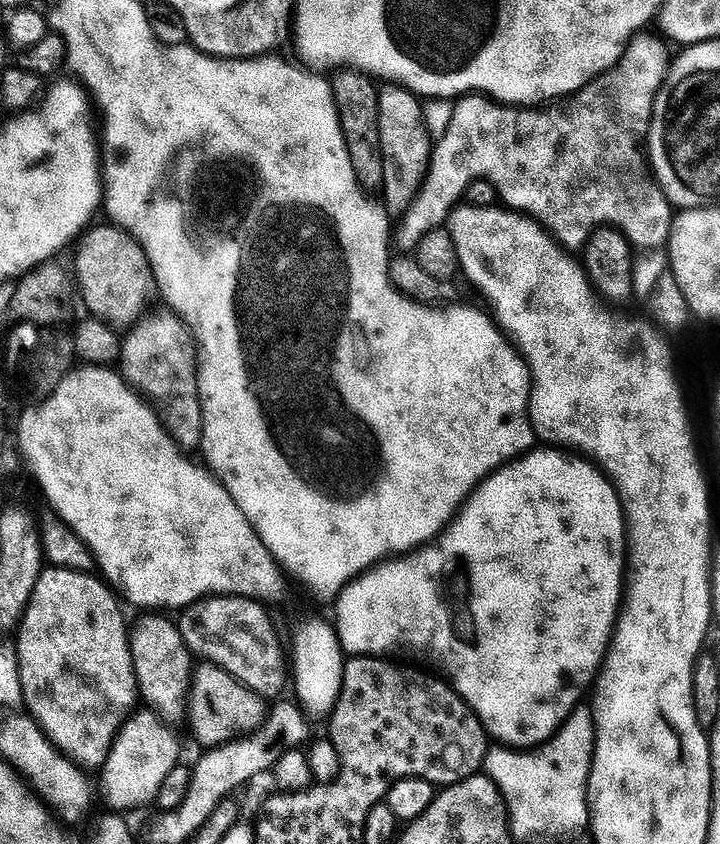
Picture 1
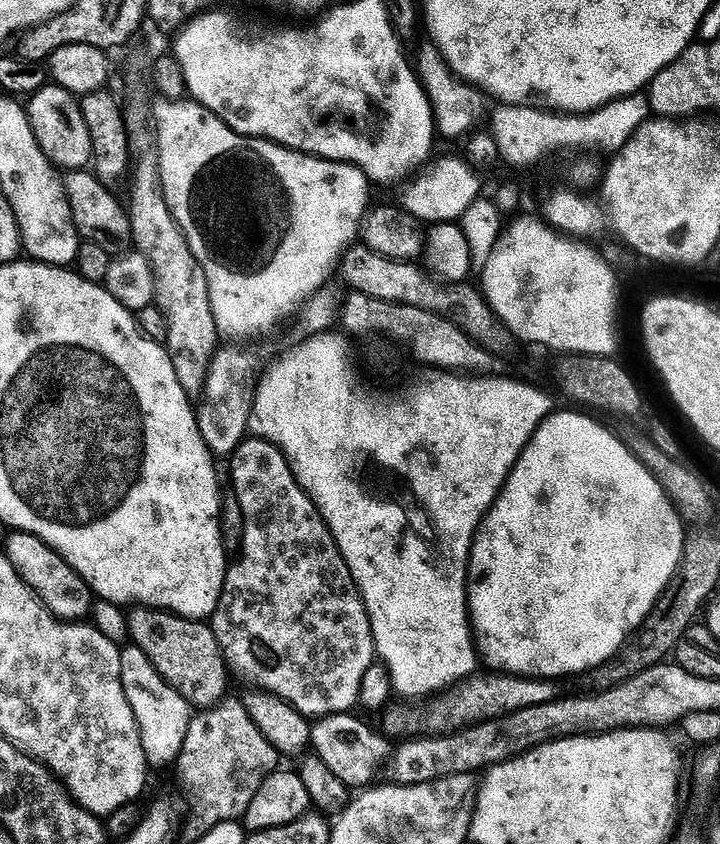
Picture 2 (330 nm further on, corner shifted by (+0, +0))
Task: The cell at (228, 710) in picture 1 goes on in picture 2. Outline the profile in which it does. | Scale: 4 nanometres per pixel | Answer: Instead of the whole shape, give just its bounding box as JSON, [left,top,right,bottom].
[127,606,230,709]

